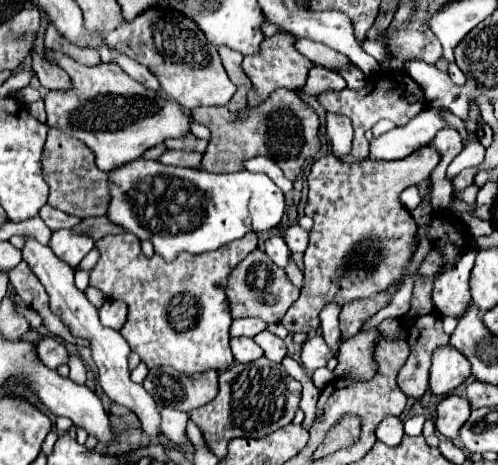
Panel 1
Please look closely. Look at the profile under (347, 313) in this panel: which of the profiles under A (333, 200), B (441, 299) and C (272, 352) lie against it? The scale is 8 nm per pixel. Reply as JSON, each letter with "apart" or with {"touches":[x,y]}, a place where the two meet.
{"A":{"touches":[362,299]},"B":"apart","C":"apart"}

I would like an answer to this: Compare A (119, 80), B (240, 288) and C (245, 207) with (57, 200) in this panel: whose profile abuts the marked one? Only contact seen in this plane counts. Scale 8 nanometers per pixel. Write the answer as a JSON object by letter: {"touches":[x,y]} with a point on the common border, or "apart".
{"A":{"touches":[83,144]},"B":"apart","C":{"touches":[109,192]}}

